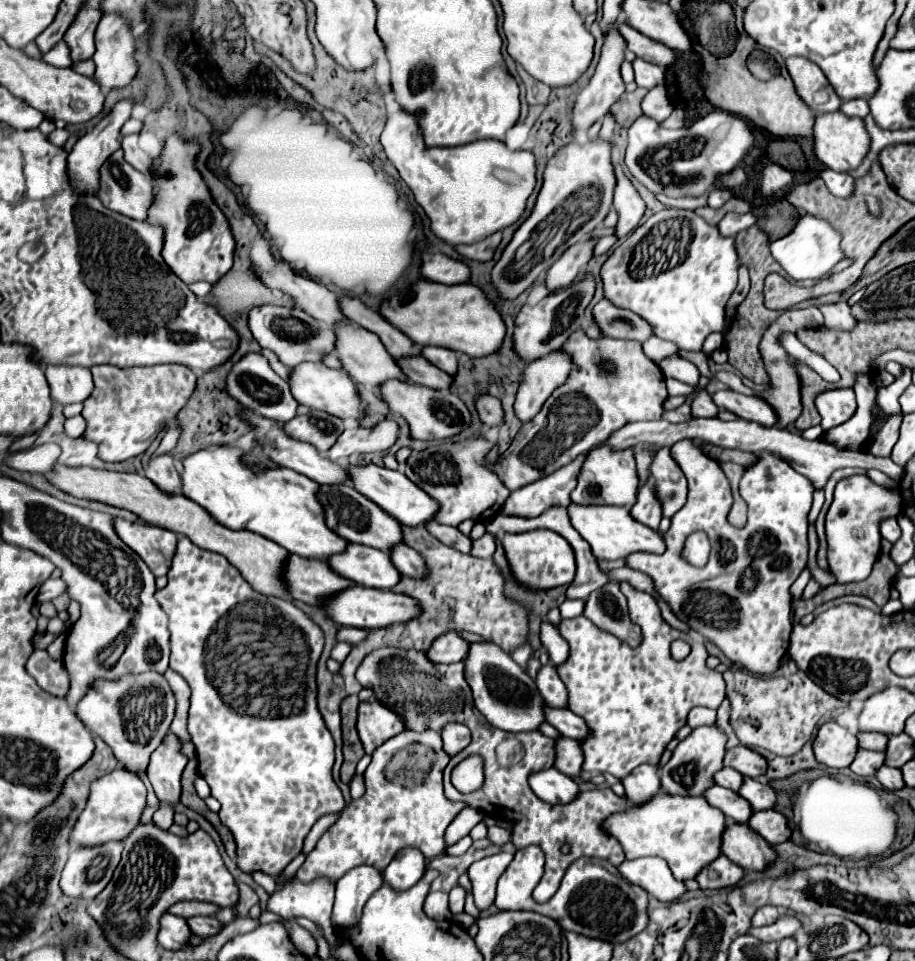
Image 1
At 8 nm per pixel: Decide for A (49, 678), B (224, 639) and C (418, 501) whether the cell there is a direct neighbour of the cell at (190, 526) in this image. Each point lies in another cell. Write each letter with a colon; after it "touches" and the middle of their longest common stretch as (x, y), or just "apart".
A: apart
B: touches (233, 566)
C: apart

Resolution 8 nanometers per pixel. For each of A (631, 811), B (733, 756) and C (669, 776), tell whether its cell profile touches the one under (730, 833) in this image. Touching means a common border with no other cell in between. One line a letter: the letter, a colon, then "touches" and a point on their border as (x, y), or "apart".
A: touches (720, 836)
B: apart
C: apart

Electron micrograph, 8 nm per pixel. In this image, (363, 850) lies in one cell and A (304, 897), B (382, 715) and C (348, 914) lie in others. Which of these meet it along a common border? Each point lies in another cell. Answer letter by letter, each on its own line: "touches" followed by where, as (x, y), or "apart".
A: touches (315, 878)
B: touches (387, 740)
C: touches (359, 865)

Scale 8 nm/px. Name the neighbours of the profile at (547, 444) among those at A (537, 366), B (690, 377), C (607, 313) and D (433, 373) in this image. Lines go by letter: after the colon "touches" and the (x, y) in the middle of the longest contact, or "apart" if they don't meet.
A: touches (557, 387)
B: touches (661, 370)
C: touches (622, 338)
D: apart

